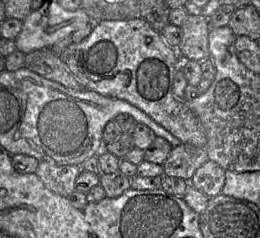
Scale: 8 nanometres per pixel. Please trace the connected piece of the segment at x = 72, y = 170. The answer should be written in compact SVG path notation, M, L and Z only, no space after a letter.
M40 161L38 169L35 172L48 189L66 198L76 191L76 179L80 173L81 166L57 165L51 161Z

